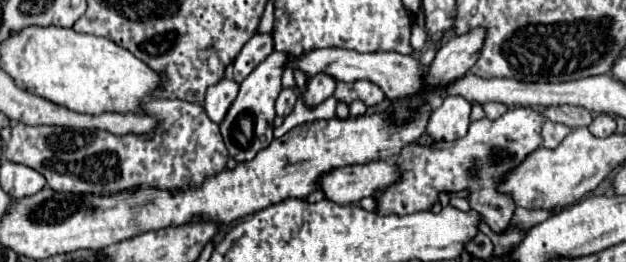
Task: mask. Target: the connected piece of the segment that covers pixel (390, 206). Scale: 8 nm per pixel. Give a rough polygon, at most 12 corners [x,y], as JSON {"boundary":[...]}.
{"boundary":[[511,108],[467,136],[409,144],[379,214],[431,210],[471,190],[493,232],[515,212],[497,182],[541,146],[545,116]]}

